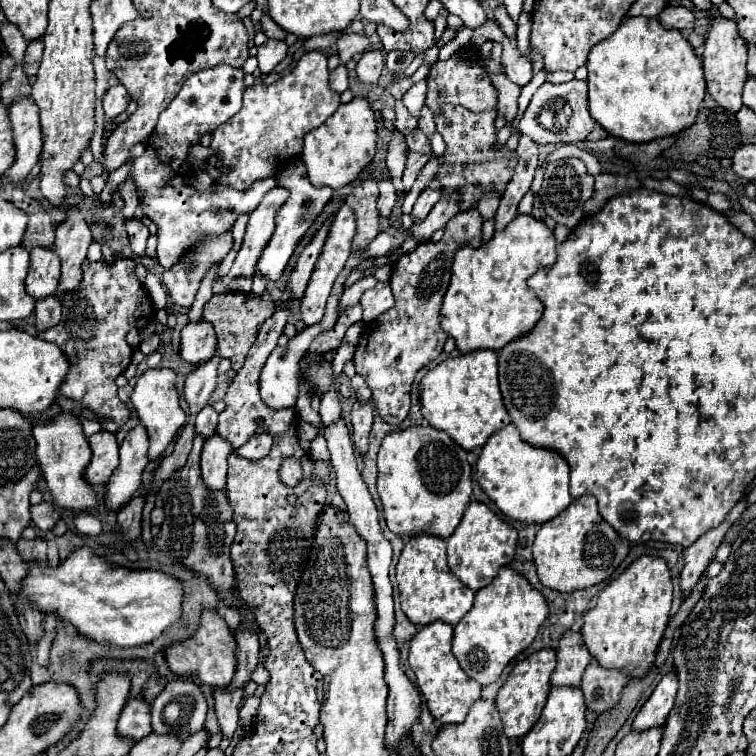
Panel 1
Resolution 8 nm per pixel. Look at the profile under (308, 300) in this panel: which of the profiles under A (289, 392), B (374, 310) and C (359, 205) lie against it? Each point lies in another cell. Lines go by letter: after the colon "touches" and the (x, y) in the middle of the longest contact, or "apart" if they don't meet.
A: touches (325, 307)
B: apart
C: touches (355, 224)

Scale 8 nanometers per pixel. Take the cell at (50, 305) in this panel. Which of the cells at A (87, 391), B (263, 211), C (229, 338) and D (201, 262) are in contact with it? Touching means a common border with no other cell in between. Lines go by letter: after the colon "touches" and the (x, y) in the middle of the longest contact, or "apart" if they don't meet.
A: touches (57, 323)
B: apart
C: apart
D: apart

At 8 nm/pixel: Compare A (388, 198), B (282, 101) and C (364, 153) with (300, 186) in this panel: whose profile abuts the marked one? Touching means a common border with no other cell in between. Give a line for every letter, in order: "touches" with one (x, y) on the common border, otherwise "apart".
A: apart
B: touches (284, 163)
C: touches (309, 179)

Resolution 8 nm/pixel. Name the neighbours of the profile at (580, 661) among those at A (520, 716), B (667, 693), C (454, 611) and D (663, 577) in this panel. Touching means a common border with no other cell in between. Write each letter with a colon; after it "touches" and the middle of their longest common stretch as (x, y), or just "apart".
A: touches (554, 668)
B: apart
C: apart
D: touches (585, 645)

